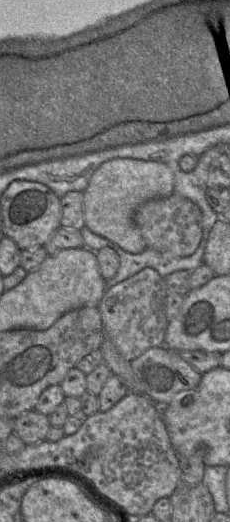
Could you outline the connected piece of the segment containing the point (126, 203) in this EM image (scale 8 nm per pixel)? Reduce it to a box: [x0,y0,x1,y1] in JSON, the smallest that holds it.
[83,158,174,253]

